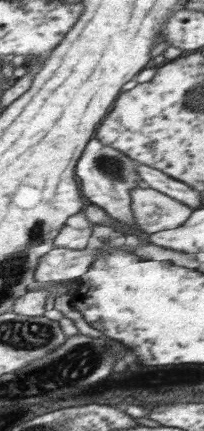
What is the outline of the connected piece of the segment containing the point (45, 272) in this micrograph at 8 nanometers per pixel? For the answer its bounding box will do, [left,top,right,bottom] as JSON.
[34,247,104,283]

